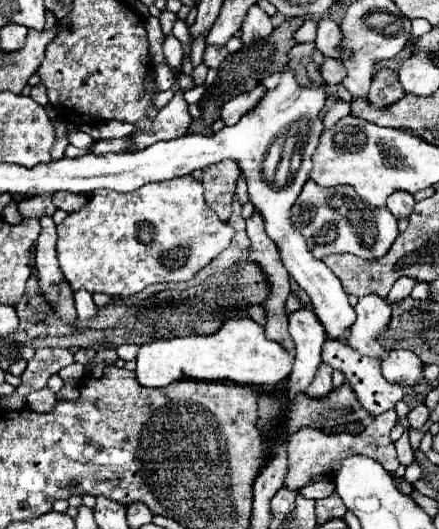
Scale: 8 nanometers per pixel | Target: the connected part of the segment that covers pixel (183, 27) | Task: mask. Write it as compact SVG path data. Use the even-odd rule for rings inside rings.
M177 19L177 21L174 24L172 33L183 44L184 55L181 64L184 68L184 72L186 73L187 69L185 67L192 68L191 62L186 61L190 60L189 55L191 53L191 38L188 26L185 24L184 21Z

